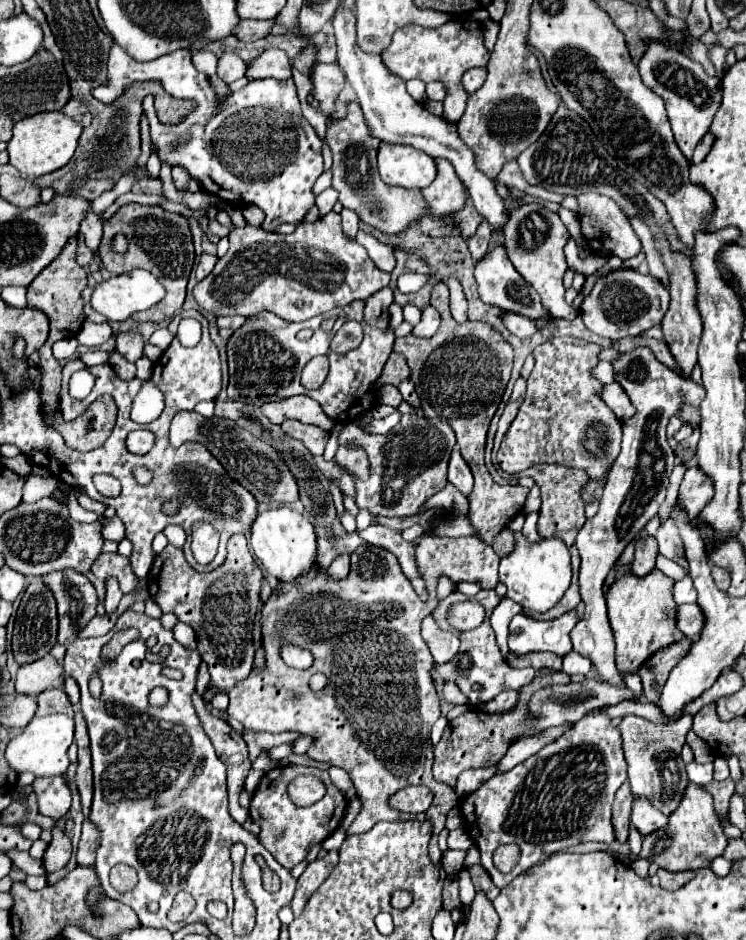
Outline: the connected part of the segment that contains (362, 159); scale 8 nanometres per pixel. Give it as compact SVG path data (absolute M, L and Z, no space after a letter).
M351 102L347 118L331 120L327 126L327 144L333 150L333 188L339 192L339 202L353 210L365 224L377 228L383 234L399 234L423 216L431 216L427 202L423 202L421 190L405 190L387 186L377 172L377 148L379 140L369 134L361 108Z

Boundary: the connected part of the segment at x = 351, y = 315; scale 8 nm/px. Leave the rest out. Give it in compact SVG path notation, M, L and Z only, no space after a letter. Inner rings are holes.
M355 301L351 302L347 306L347 318L349 320L357 320L357 322L363 322L363 310L365 307L365 301Z

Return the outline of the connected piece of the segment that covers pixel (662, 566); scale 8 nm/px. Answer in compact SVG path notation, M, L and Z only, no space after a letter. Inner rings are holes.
M657 554L657 570L661 570L665 576L669 576L669 578L673 578L673 580L681 580L681 578L687 574L685 568L681 568L679 564L667 560L667 558L661 556L661 554Z

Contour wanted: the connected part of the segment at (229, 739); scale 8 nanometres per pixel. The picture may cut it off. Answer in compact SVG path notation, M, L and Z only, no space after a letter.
M196 692L193 694L193 704L197 704L195 708L196 714L207 732L207 736L211 738L213 748L217 750L217 756L221 758L221 762L227 766L227 792L229 792L229 814L233 820L237 820L239 824L243 824L247 818L249 818L249 812L245 808L241 808L239 804L239 792L243 788L243 782L247 778L247 774L251 769L251 762L249 762L249 756L247 756L247 744L243 740L243 736L239 732L235 732L227 722L215 718L211 715L203 702L202 697Z

